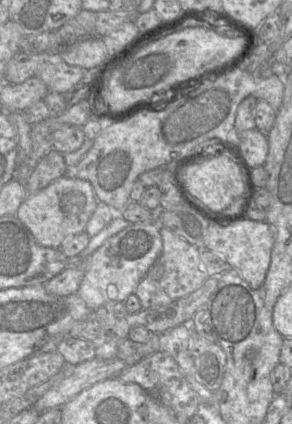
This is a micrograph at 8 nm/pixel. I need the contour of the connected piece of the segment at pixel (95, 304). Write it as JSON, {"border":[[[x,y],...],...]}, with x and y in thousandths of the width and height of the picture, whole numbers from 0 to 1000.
{"border":[[[538,524],[445,528],[329,587],[301,608],[233,630],[281,630],[288,653],[264,693],[318,733],[394,712],[428,712],[555,594]]]}

